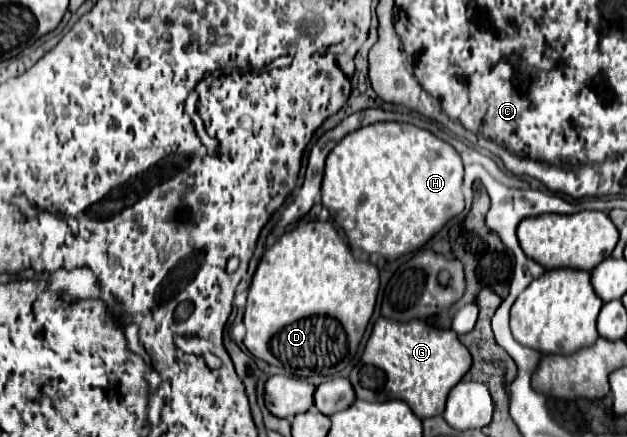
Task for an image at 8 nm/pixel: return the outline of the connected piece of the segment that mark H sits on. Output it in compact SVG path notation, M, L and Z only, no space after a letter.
M375 123L349 133L329 153L323 177L323 207L345 231L353 247L365 253L379 253L387 261L421 249L449 219L465 209L463 199L463 163L459 153L433 133L409 123Z

